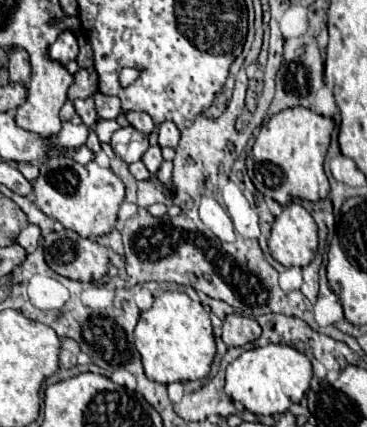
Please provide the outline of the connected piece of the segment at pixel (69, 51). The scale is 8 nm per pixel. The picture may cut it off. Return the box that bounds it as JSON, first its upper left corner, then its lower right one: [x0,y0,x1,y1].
[47,32,79,66]

